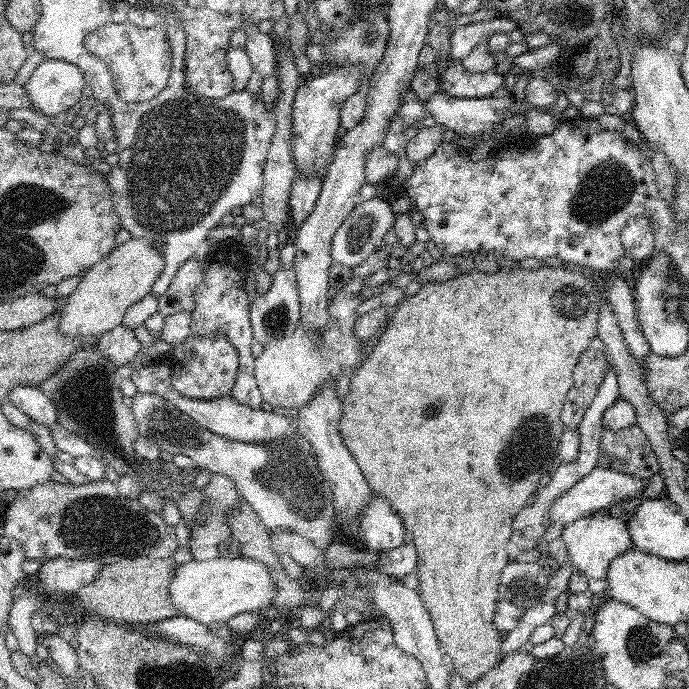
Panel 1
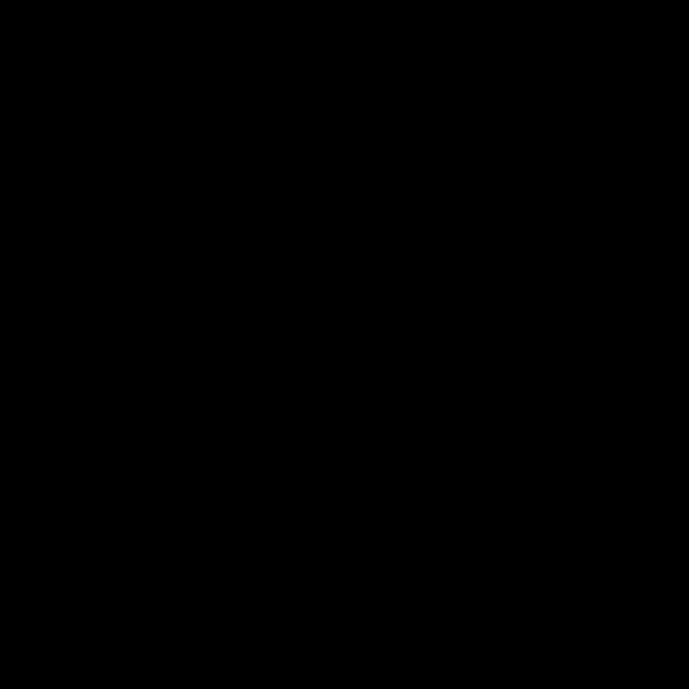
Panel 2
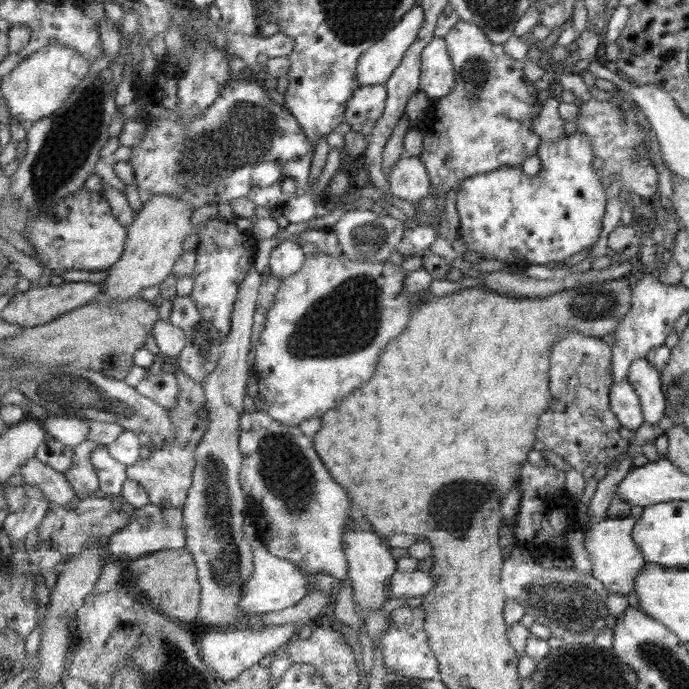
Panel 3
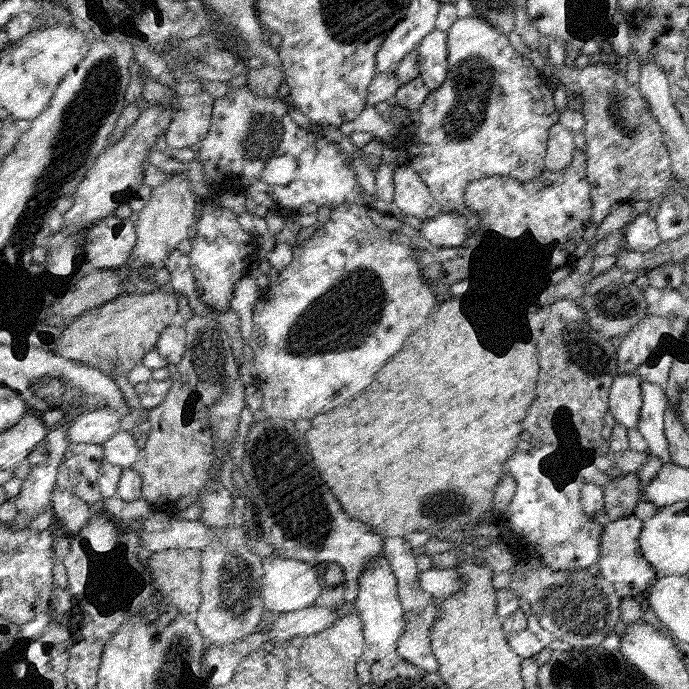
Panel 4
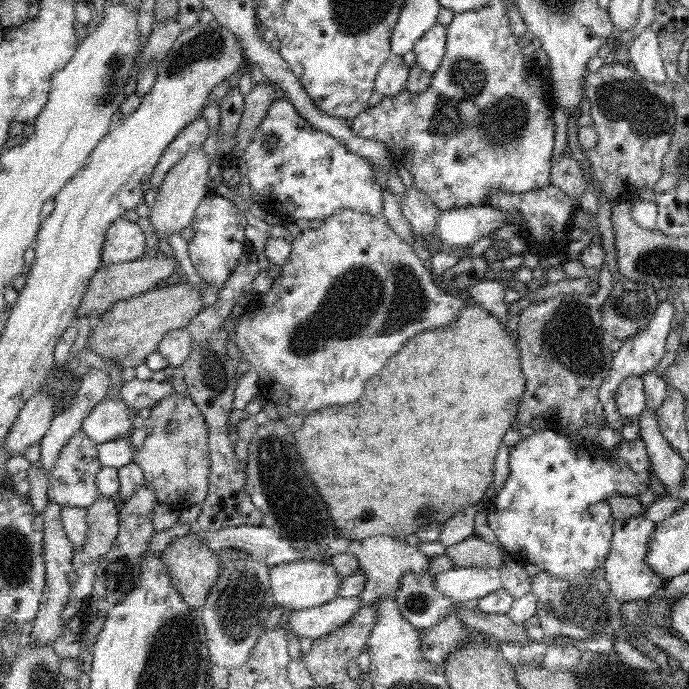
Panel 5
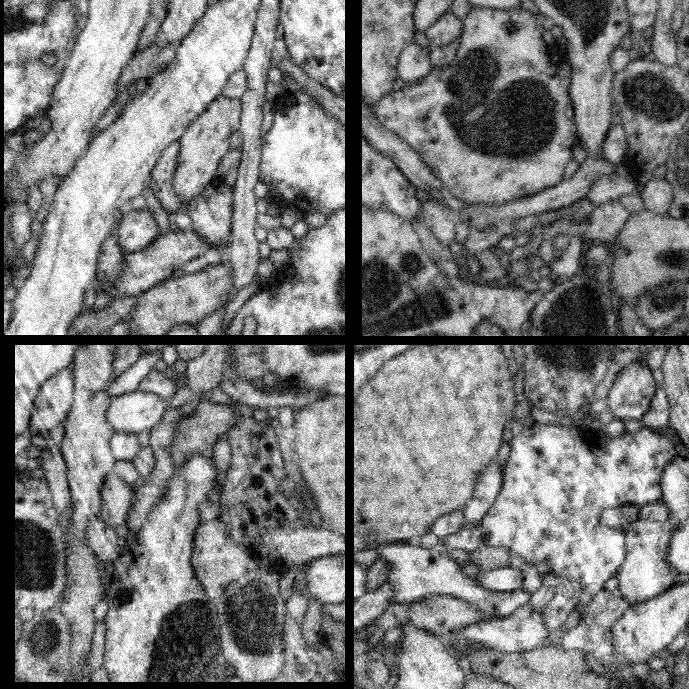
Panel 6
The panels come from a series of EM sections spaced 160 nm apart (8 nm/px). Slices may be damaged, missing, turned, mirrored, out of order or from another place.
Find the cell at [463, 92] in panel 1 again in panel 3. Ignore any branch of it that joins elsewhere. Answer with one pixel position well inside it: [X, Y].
[439, 77]

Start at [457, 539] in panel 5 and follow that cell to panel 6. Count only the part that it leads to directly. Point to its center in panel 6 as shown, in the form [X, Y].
[490, 485]

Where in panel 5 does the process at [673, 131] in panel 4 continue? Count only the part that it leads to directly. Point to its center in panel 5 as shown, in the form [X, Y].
[644, 54]

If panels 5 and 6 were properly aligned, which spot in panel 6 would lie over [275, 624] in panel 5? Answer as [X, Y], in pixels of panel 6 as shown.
[289, 617]

